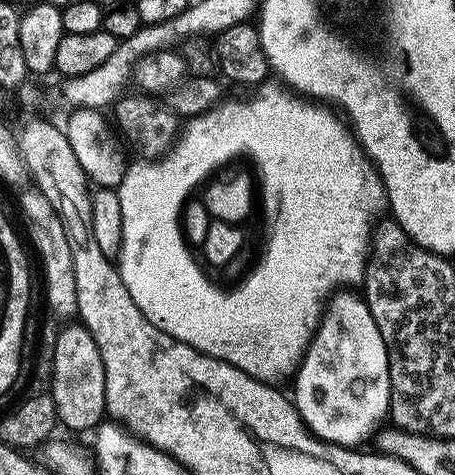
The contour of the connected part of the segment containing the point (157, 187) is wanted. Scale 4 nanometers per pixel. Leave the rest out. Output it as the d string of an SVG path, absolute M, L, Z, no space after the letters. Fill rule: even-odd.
M270 80L259 85L251 93L255 94L243 102L219 101L208 112L189 119L181 127L174 145L161 158L131 161L122 183L116 188L120 196L120 212L124 216L122 248L116 265L124 280L124 288L128 288L128 296L136 300L136 308L140 308L160 332L168 332L168 336L177 342L224 360L240 368L240 372L248 372L248 376L271 384L282 384L285 378L287 381L297 374L319 328L324 307L338 290L337 286L354 288L357 282L359 285L365 279L366 260L379 221L378 213L388 206L382 177L353 129L326 107L329 105L317 106L317 101L287 89ZM240 150L252 152L264 164L268 202L274 202L274 194L278 194L282 208L268 246L268 256L242 290L230 294L228 300L204 280L204 272L208 270L206 254L182 228L176 226L176 210L190 184L194 184L208 168Z

